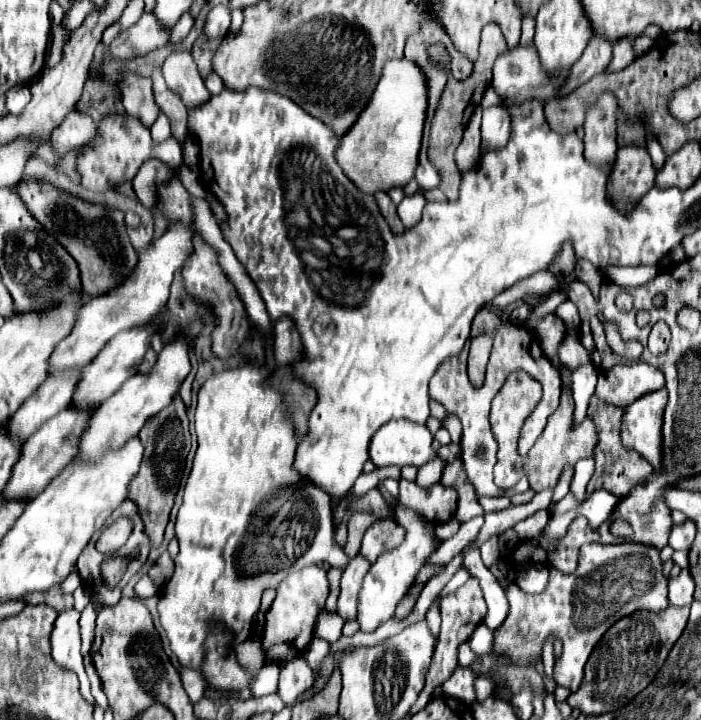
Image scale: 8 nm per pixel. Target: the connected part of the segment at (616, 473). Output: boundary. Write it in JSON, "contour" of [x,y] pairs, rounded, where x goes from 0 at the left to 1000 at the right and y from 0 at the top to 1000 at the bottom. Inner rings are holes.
{"contour":[[[849,549],[840,554],[840,565],[837,565],[837,576],[846,582],[846,588],[852,590],[854,599],[854,618],[849,624],[849,657],[837,674],[837,685],[849,682],[849,679],[866,679],[880,690],[889,690],[892,685],[897,685],[914,665],[920,665],[932,649],[926,640],[920,640],[909,626],[892,624],[886,615],[886,576],[889,576],[889,565],[880,563],[869,563],[857,554],[852,554]]]}

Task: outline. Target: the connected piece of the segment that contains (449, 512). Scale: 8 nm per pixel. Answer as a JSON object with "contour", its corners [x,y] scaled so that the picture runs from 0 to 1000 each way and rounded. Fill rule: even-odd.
{"contour":[[[569,668],[569,699],[606,715],[615,726],[635,726],[649,715],[652,707],[652,682],[629,671],[601,679],[589,668]]]}

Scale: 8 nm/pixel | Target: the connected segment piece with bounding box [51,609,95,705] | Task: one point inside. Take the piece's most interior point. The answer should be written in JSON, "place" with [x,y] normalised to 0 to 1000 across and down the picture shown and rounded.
{"place":[93,888]}

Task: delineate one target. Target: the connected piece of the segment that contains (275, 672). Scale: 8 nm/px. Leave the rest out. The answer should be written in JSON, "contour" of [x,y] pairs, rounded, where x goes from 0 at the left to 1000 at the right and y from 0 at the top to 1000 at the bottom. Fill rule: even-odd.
{"contour":[[[384,921],[374,926],[364,944],[364,957],[358,957],[358,968],[375,968],[395,960],[398,946],[398,926],[394,921]]]}

